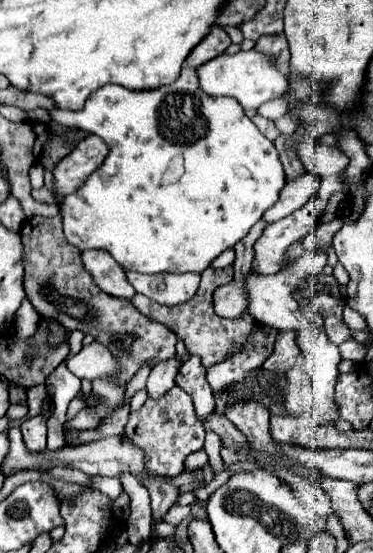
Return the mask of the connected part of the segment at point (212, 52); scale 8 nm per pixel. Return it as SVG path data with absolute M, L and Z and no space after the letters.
M213 25L211 31L209 31L209 35L193 49L191 55L187 57L187 65L197 69L197 65L203 65L203 63L207 63L207 61L223 55L229 45L231 45L231 39L229 39L229 35L223 31L223 27Z

